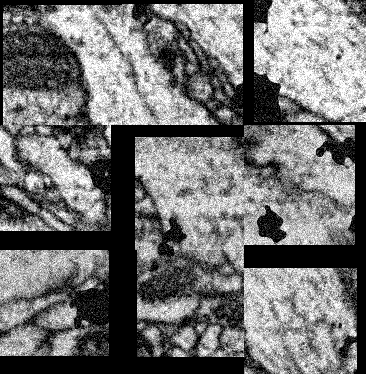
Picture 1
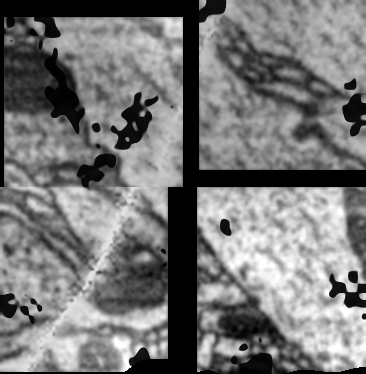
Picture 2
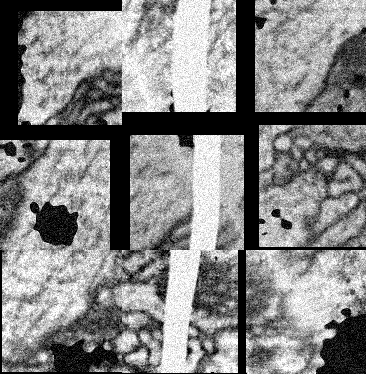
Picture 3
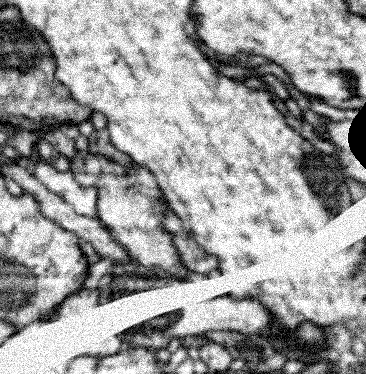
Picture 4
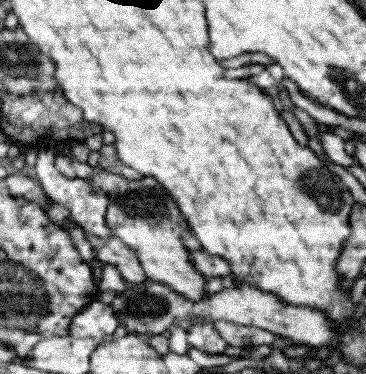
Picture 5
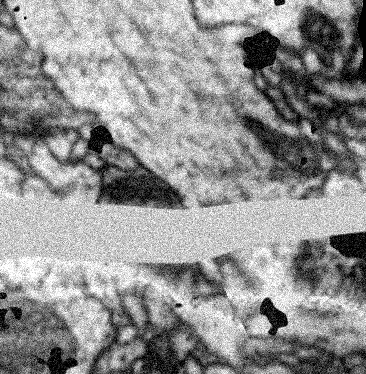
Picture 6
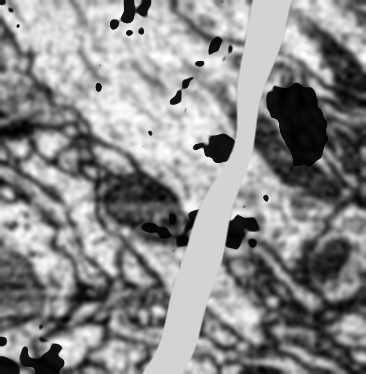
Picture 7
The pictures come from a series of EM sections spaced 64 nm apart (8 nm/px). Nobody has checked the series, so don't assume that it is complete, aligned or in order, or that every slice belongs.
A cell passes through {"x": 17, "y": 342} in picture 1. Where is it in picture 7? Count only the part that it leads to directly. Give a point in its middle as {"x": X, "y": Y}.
{"x": 67, "y": 348}

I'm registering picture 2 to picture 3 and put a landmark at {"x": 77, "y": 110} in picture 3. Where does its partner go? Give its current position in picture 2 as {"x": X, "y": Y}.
{"x": 307, "y": 83}

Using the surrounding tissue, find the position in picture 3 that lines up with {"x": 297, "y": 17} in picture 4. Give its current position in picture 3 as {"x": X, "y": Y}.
{"x": 64, "y": 27}

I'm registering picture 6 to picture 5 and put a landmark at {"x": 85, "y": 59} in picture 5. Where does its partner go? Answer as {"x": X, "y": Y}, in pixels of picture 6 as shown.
{"x": 78, "y": 51}

